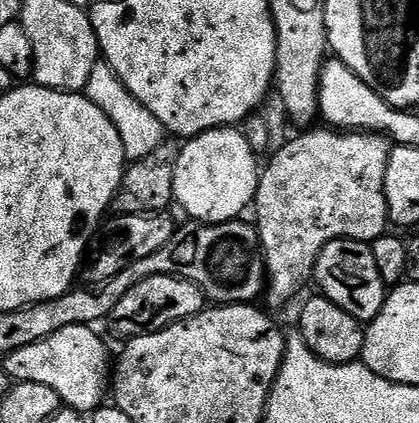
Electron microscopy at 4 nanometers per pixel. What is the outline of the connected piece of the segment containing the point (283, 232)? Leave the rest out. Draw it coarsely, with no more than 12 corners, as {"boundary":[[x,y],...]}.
{"boundary":[[316,127],[267,158],[254,202],[266,298],[331,241],[390,229],[387,136]]}

